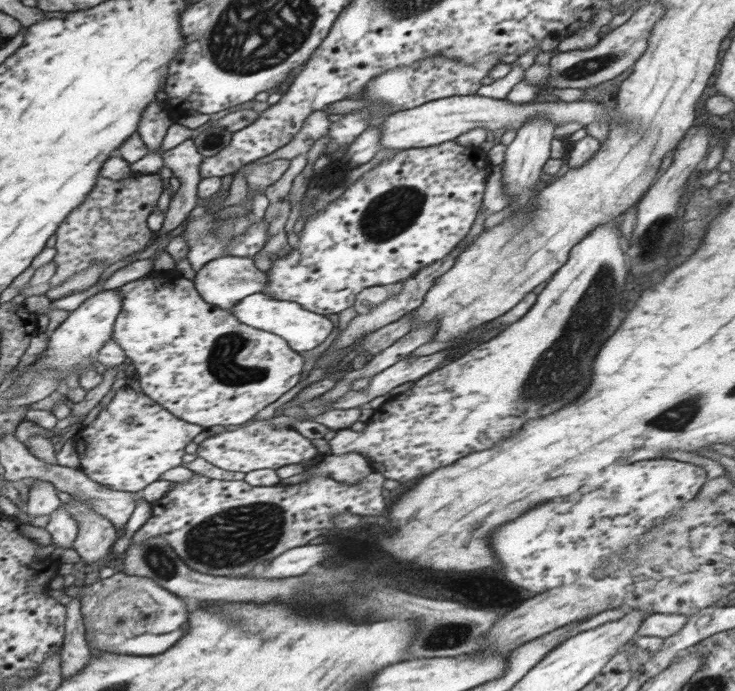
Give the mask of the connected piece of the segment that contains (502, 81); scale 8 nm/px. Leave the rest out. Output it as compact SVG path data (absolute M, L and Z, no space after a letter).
M537 48L529 50L523 56L519 56L512 65L512 70L506 76L492 81L490 84L482 85L476 92L478 96L486 96L488 98L494 98L496 100L502 100L512 90L512 87L518 82L524 80L524 71L534 64L536 56L540 52Z

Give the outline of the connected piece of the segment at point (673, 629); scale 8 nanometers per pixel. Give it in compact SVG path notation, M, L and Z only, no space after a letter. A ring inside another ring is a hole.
M651 612L648 617L642 619L636 638L638 637L660 637L665 639L668 635L678 633L678 629L686 625L688 615L668 614L667 612Z

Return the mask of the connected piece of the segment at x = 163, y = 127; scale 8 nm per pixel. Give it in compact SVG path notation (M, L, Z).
M150 101L148 107L142 111L137 131L148 150L158 152L170 126L172 126L170 113L164 108L162 109L156 101Z

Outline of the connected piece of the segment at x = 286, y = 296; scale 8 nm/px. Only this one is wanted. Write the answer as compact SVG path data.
M448 140L439 145L427 146L426 148L411 148L402 150L392 158L384 158L379 164L376 164L371 170L361 175L356 181L348 187L344 193L334 201L328 203L326 207L318 211L318 214L312 215L298 234L298 244L293 249L287 248L272 260L272 266L265 272L267 282L262 287L261 294L266 294L269 298L278 301L296 302L304 310L313 311L315 314L329 315L339 314L347 308L353 307L356 296L360 291L369 286L392 286L396 282L401 282L413 275L414 272L432 265L441 260L443 256L448 255L472 230L472 224L476 220L478 210L482 207L482 196L487 177L490 173L490 162L487 152L479 147L466 147L456 143L456 140Z

